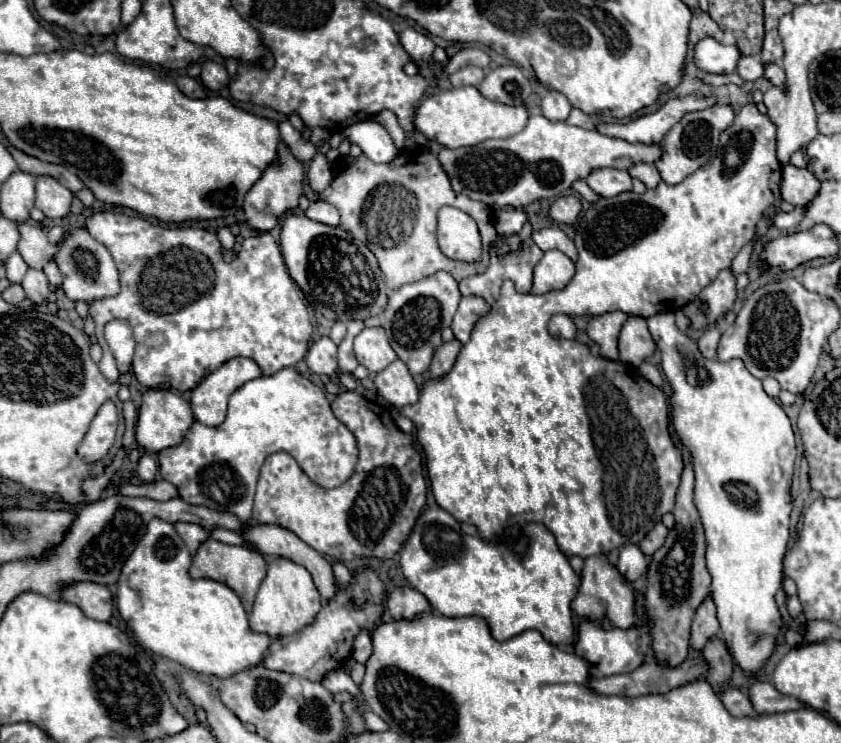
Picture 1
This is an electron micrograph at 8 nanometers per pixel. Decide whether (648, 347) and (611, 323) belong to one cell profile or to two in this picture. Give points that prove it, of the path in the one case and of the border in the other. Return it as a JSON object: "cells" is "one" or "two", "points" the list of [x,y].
{"cells":"two","points":[[618,361],[618,337],[621,328],[623,327],[623,324],[625,324],[625,322],[628,320],[628,315]]}

